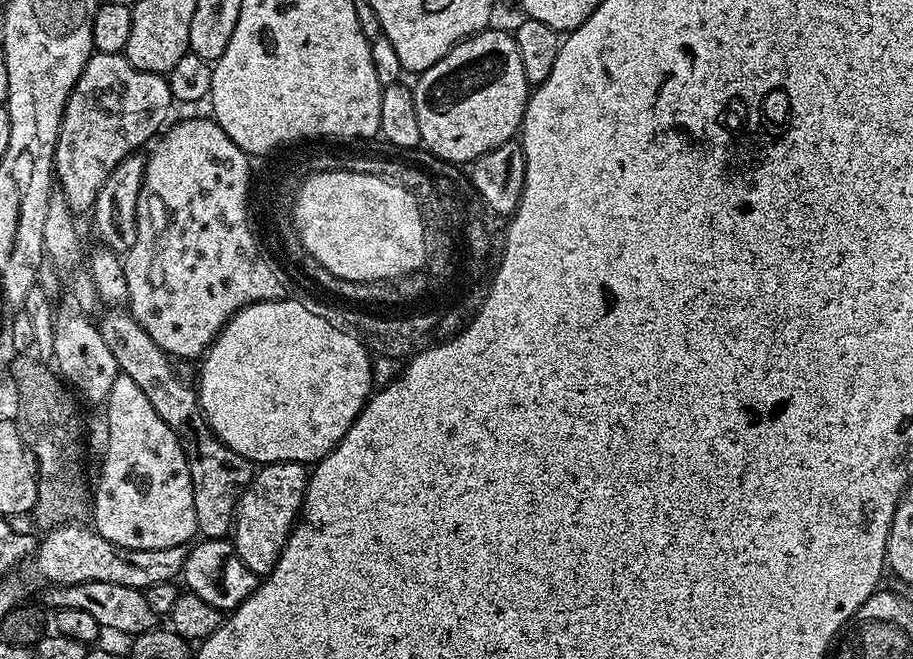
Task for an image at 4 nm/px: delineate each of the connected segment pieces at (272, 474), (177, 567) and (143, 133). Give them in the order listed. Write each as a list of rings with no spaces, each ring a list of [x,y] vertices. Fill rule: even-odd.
[[[265,464],[239,493],[234,517],[235,553],[259,578],[267,577],[284,553],[288,535],[296,527],[300,510],[304,506],[309,475],[309,469],[303,464]]]
[[[65,522],[53,527],[34,552],[36,572],[52,586],[78,582],[118,582],[141,590],[158,582],[173,583],[183,573],[189,549],[185,545],[166,546],[162,550],[134,550],[118,546],[97,532],[95,527],[83,528],[80,522]]]
[[[96,52],[89,58],[68,99],[56,143],[54,180],[58,185],[59,195],[72,207],[73,213],[87,213],[93,207],[96,195],[102,190],[107,176],[132,153],[139,153],[143,144],[148,139],[151,141],[169,123],[168,111],[172,107],[174,101],[167,75],[138,70],[118,52]]]

